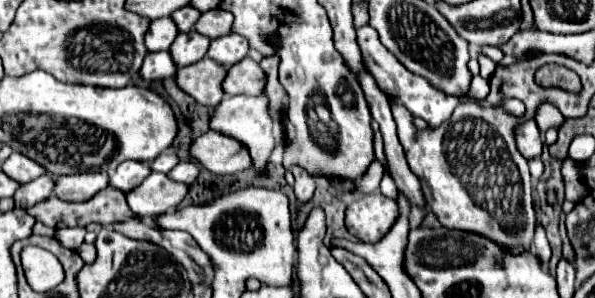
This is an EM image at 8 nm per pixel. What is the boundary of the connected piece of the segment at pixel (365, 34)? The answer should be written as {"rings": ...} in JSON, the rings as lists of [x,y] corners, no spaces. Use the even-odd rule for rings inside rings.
{"rings":[[[364,24],[358,30],[358,44],[362,48],[362,56],[366,60],[366,66],[370,68],[372,76],[376,76],[378,86],[398,98],[414,116],[420,116],[428,122],[430,128],[438,128],[444,120],[448,120],[454,112],[454,108],[458,106],[458,100],[454,100],[454,96],[446,96],[444,92],[438,92],[436,88],[430,88],[430,84],[426,84],[426,80],[422,80],[420,76],[414,76],[412,72],[406,72],[406,68],[398,62],[398,58],[378,40],[378,32],[374,32],[372,26]]]}

